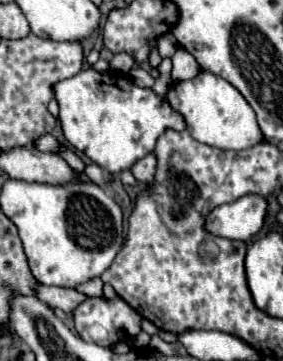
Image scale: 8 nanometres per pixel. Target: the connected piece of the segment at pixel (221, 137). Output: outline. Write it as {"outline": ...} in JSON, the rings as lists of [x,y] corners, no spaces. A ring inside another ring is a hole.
{"outline":[[[201,70],[191,80],[171,84],[167,100],[171,108],[185,118],[187,132],[201,144],[221,150],[245,150],[263,140],[255,112],[251,110],[247,100],[239,94],[239,90],[235,90],[235,86],[207,70]]]}

